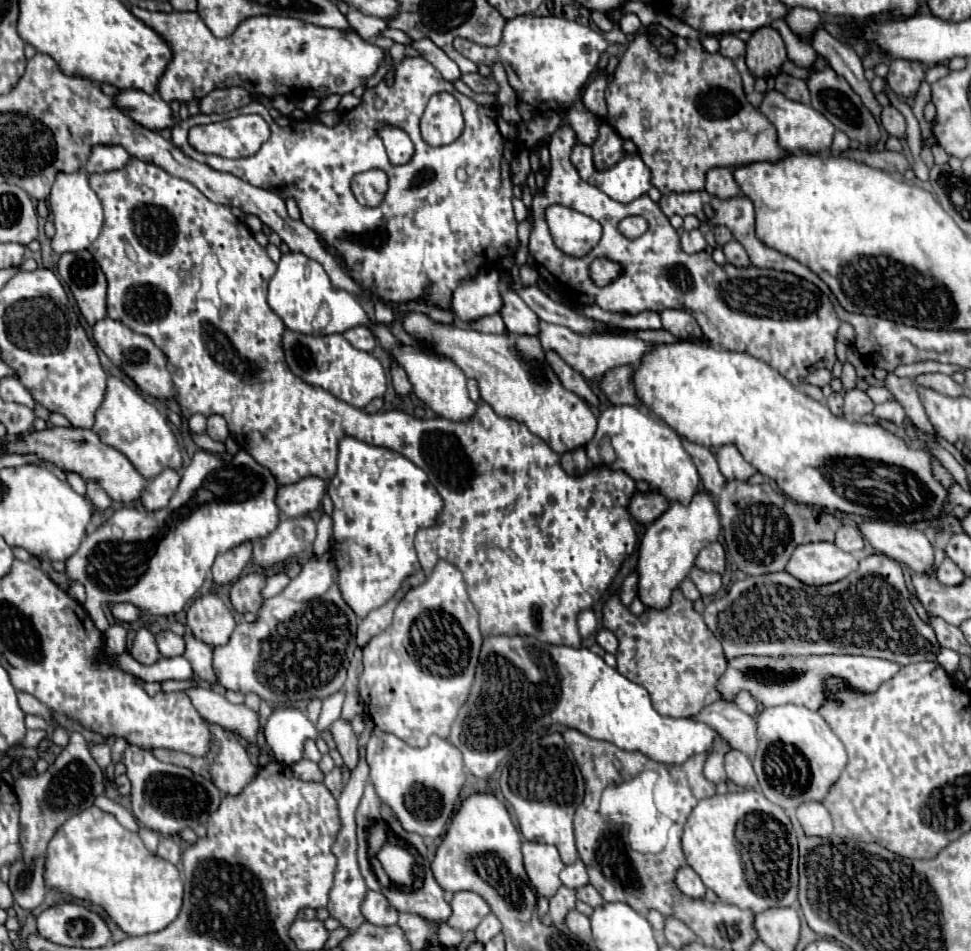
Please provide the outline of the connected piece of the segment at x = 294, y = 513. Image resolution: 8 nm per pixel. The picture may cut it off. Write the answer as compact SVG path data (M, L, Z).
M305 477L293 485L283 485L277 491L275 503L285 517L303 517L321 505L327 483L319 477Z

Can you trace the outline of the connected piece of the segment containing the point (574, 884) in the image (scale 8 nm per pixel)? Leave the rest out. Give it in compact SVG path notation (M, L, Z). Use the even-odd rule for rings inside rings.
M577 859L575 863L565 865L565 869L561 871L561 881L563 881L567 887L571 887L571 889L577 889L577 887L587 885L589 879L587 879L587 869L585 869L583 861Z

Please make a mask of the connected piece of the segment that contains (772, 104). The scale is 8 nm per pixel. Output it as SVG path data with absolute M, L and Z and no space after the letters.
M771 91L763 99L761 113L775 125L777 135L779 135L779 145L785 151L789 151L789 153L793 153L793 151L805 151L805 153L829 151L835 127L825 119L823 113L817 113L813 107L797 103L797 101L791 101L791 99L785 99L781 93Z

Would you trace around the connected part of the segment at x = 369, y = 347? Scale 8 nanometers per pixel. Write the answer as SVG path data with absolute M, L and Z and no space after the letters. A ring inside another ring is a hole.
M357 325L353 329L347 329L343 335L355 349L361 349L361 351L373 351L373 347L377 345L375 335L365 325Z

